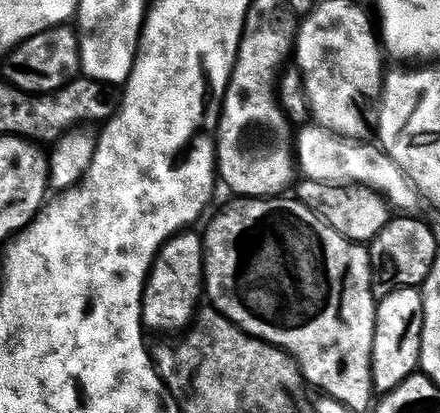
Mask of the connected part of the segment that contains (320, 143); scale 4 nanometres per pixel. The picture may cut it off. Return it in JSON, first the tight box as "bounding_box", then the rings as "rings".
{"bounding_box":[297,125,419,212],"rings":[[[314,125],[312,127],[312,129],[313,129],[313,134],[305,134],[302,136],[302,138],[300,135],[299,147],[297,150],[300,169],[303,171],[303,174],[306,174],[304,177],[306,179],[308,179],[308,181],[323,182],[323,183],[330,184],[330,185],[358,184],[358,185],[362,185],[362,186],[370,186],[370,187],[372,187],[373,190],[376,190],[378,194],[384,195],[384,197],[386,198],[386,201],[389,203],[390,207],[397,209],[397,206],[398,206],[398,208],[401,209],[398,211],[401,211],[401,212],[416,211],[413,209],[416,208],[417,202],[419,203],[419,195],[418,195],[417,189],[409,183],[408,176],[406,174],[404,174],[403,171],[399,168],[399,164],[395,164],[395,160],[391,160],[391,156],[384,149],[382,149],[382,147],[380,145],[377,145],[378,147],[369,146],[369,145],[373,145],[373,144],[366,144],[365,142],[355,142],[355,141],[353,141],[352,138],[341,138],[339,135],[332,134],[331,131],[325,130],[324,128],[322,128],[322,126],[318,126],[318,125]]]}

